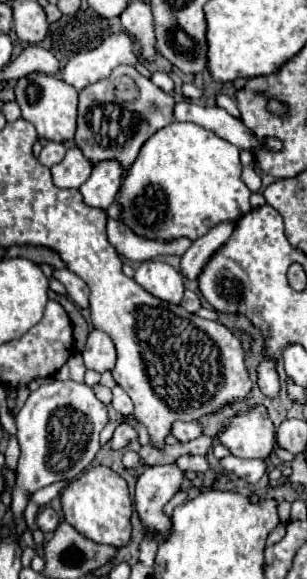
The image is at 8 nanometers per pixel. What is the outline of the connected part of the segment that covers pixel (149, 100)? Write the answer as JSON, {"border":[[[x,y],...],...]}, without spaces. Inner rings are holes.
{"border":[[[119,66],[113,70],[111,78],[107,80],[99,80],[95,82],[93,86],[93,98],[89,98],[89,102],[79,102],[79,116],[77,116],[77,132],[75,132],[75,146],[83,152],[83,156],[95,164],[95,162],[103,162],[103,160],[115,160],[123,166],[123,178],[127,176],[127,170],[131,168],[131,162],[135,162],[141,146],[157,132],[161,130],[163,126],[171,124],[173,122],[173,106],[175,106],[175,98],[167,92],[163,92],[161,88],[157,88],[149,78],[137,74],[131,66]],[[115,76],[129,76],[135,84],[137,84],[137,90],[139,90],[139,96],[133,100],[133,102],[125,102],[121,104],[123,106],[123,116],[127,114],[139,114],[139,116],[127,116],[131,118],[127,124],[121,124],[119,128],[111,128],[109,126],[109,116],[107,112],[95,112],[95,116],[89,116],[89,112],[95,108],[95,110],[101,110],[99,106],[107,106],[107,104],[117,104],[117,98],[115,98]]]}

